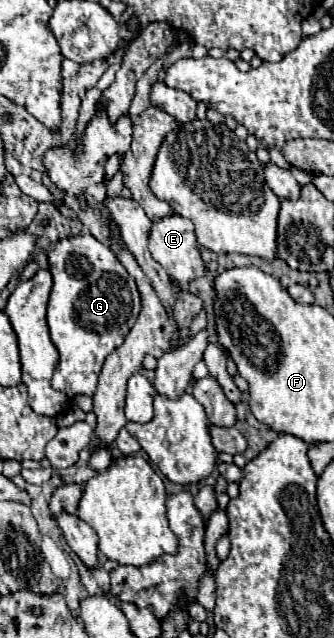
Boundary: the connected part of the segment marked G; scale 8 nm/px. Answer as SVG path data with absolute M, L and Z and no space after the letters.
M93 235L63 237L53 245L53 249L49 249L47 257L49 257L49 271L53 275L53 289L47 303L47 325L51 341L59 351L59 363L53 371L51 385L55 391L65 393L67 397L75 395L93 397L105 357L123 343L125 335L131 331L133 323L137 321L137 315L141 311L141 297L135 281L133 281L133 291L129 289L129 273L119 263L115 253L107 245L97 241Z

